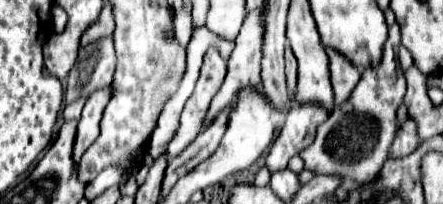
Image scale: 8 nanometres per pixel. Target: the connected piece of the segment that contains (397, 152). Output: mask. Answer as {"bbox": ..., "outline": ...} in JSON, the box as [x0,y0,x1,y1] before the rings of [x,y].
{"bbox":[389,120,419,158],"outline":[[[409,120],[409,124],[405,124],[405,128],[399,128],[399,136],[395,138],[391,150],[389,150],[389,158],[403,158],[407,154],[411,154],[415,148],[419,148],[419,134],[417,134],[417,124],[415,120]]]}

